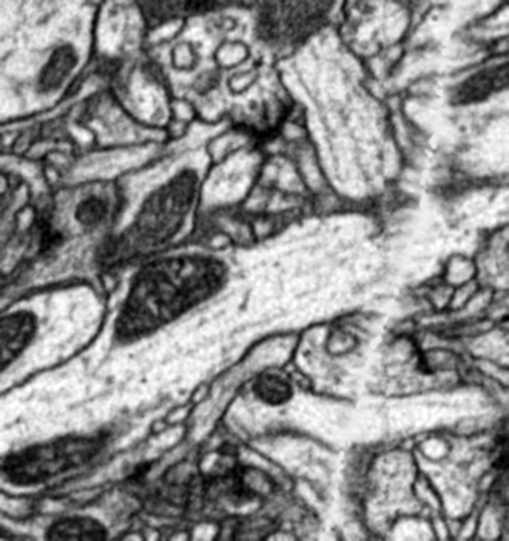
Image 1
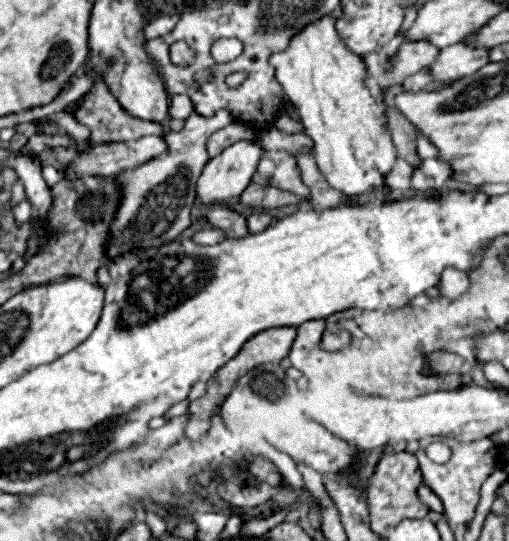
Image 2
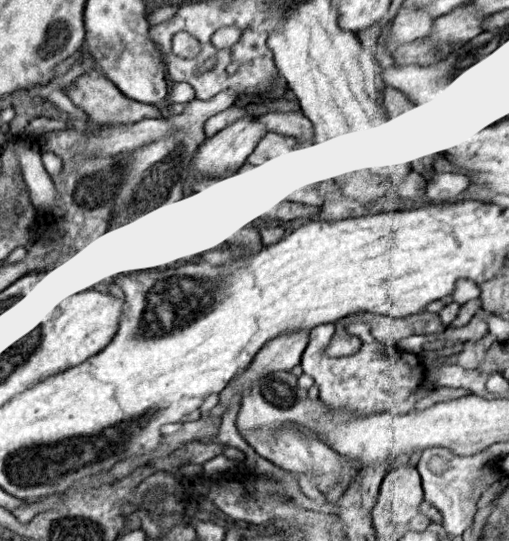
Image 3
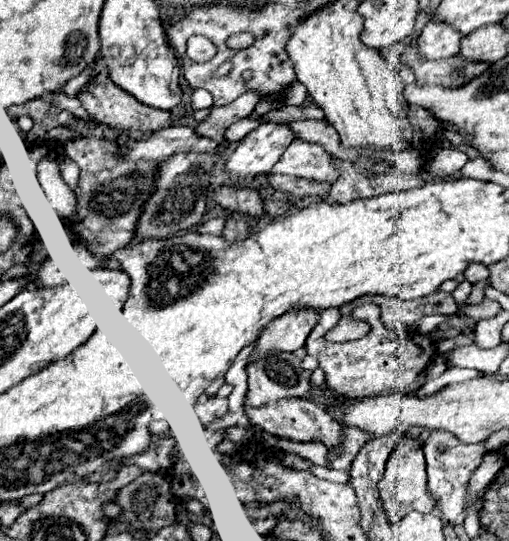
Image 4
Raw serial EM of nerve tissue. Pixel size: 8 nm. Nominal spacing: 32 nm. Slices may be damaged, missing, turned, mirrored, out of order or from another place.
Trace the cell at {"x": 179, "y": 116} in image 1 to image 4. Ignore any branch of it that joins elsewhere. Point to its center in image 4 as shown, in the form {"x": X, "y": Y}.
{"x": 200, "y": 98}

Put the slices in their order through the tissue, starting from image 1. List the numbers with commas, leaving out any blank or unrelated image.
1, 2, 3, 4

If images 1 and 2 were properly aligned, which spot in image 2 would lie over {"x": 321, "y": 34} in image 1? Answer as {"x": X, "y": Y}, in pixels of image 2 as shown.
{"x": 316, "y": 29}

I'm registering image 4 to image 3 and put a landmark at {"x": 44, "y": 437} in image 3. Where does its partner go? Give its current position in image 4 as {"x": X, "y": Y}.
{"x": 28, "y": 434}

